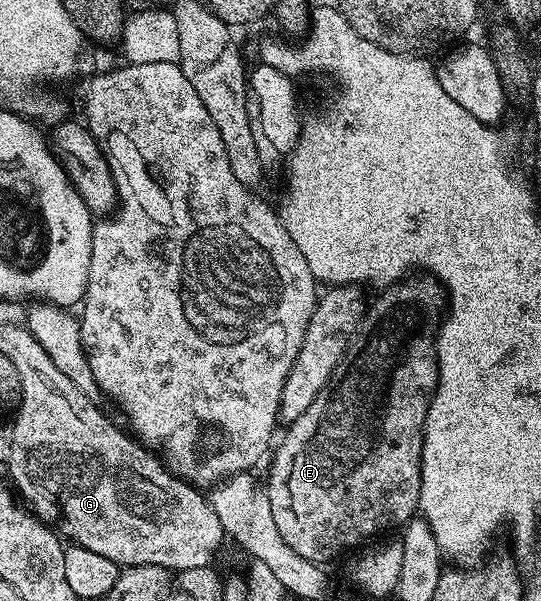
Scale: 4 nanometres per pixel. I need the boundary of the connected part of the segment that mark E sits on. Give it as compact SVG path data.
M426 279L430 280L395 282L383 291L386 293L375 304L373 302L367 307L357 335L347 345L342 360L335 366L327 384L316 394L308 410L304 410L304 414L288 424L287 432L282 436L282 445L273 449L275 452L274 461L270 464L270 477L264 480L266 497L272 506L272 522L276 522L276 530L283 542L313 564L325 565L326 560L336 559L341 552L364 543L369 536L374 536L377 532L405 525L406 521L418 512L418 494L422 485L422 431L426 425L428 406L438 385L436 337L444 319L444 289L437 279Z

